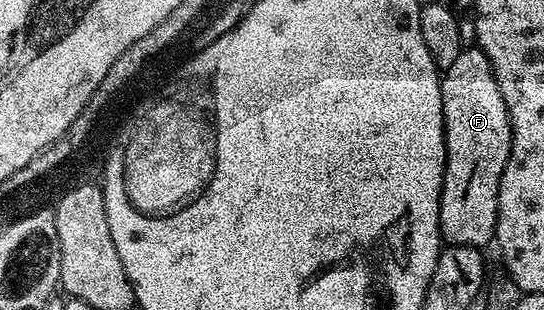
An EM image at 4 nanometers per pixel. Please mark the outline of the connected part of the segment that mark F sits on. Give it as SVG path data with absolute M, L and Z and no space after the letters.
M465 47L454 59L454 67L443 70L440 79L444 112L444 182L440 192L440 235L450 245L491 246L496 236L498 187L512 150L512 124L496 82L490 59L478 47Z

